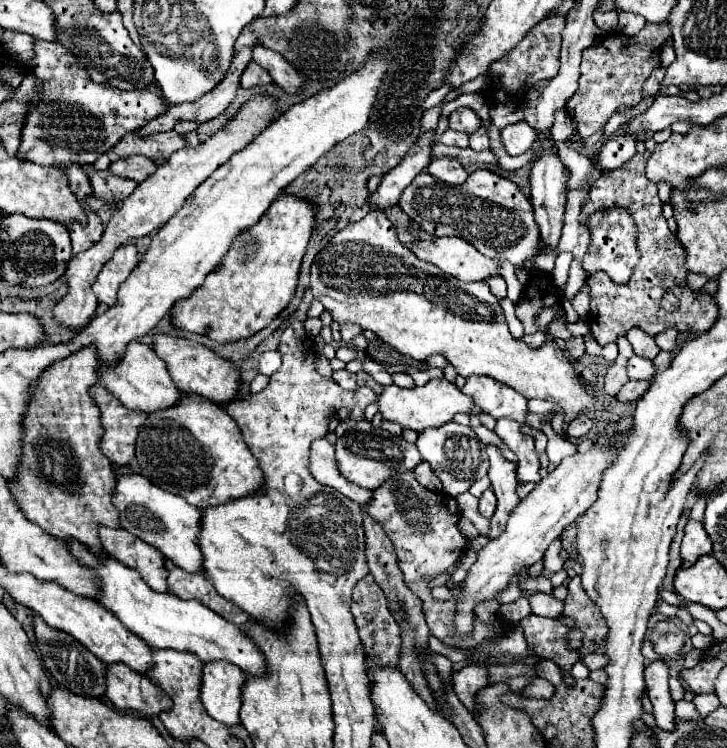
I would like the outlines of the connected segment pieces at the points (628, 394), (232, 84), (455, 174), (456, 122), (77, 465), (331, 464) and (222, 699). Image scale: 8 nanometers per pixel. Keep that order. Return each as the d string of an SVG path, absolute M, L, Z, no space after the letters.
M628 381L617 393L617 401L621 401L621 403L637 401L649 389L649 385L649 381Z
M245 47L239 53L235 53L233 59L233 67L229 69L229 75L225 75L225 79L213 89L209 91L209 95L203 95L199 101L195 103L185 103L185 105L171 105L171 109L149 121L145 127L137 129L139 137L147 137L153 133L163 133L163 131L171 131L173 125L177 121L195 121L195 123L203 123L209 119L215 119L219 113L223 113L227 109L227 105L235 99L235 93L239 89L239 79L241 73L245 71L245 67L251 63L251 51L253 47Z
M441 157L441 159L431 161L431 165L427 167L427 171L435 179L439 179L439 181L443 181L447 185L461 185L469 177L469 173L465 171L465 167L457 159L451 159L451 157Z
M461 107L457 111L451 113L449 117L449 127L453 131L463 131L463 133L475 133L479 127L481 127L481 117L469 109L469 107Z
M85 347L73 353L69 359L53 363L53 367L45 371L45 375L39 381L39 387L31 397L29 413L25 417L25 439L23 439L25 461L21 461L17 479L9 483L9 489L29 521L37 523L55 539L77 541L83 547L87 547L95 557L103 557L105 551L101 547L97 527L99 525L113 527L113 529L119 527L119 511L111 501L117 485L117 477L111 461L101 453L103 429L99 419L99 407L95 405L89 393L89 389L99 379L95 369L97 369L95 347Z
M319 439L319 441L313 443L313 447L311 447L311 459L309 461L311 461L311 465L309 465L311 475L315 475L315 479L321 481L323 485L329 485L329 487L337 489L345 497L357 501L361 507L373 499L373 491L367 491L367 489L361 489L361 487L349 483L337 471L335 447L327 439Z
M207 663L203 667L201 701L205 711L219 723L231 727L239 725L241 687L247 675L231 663Z

